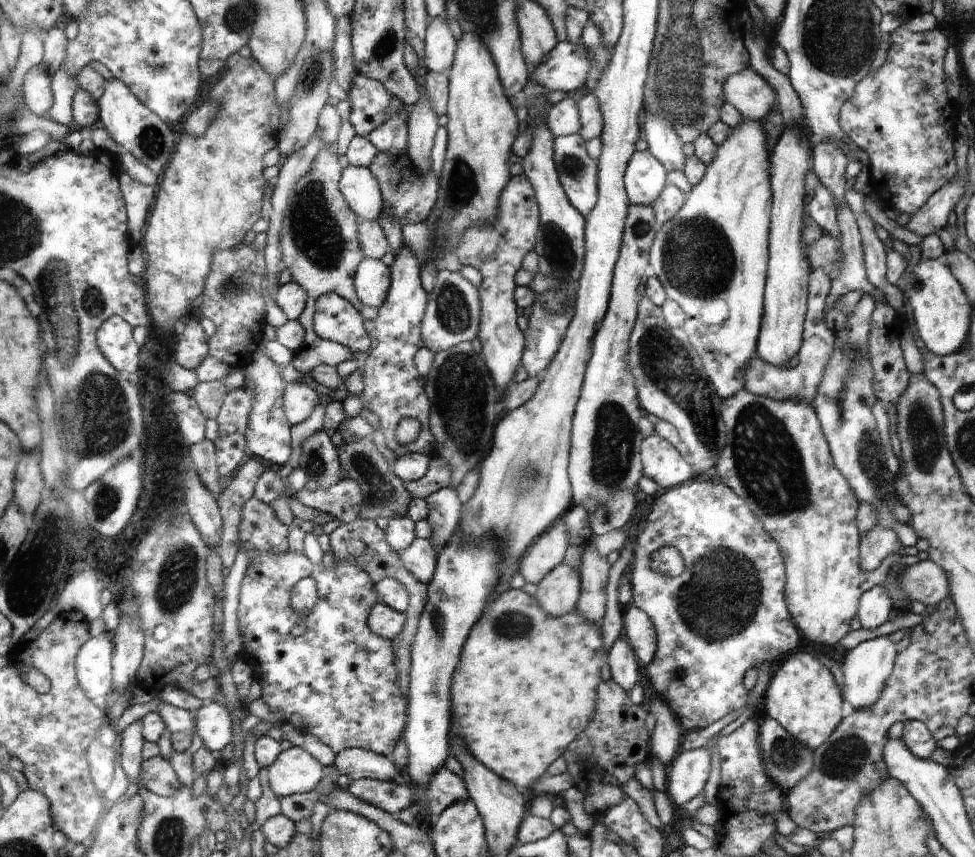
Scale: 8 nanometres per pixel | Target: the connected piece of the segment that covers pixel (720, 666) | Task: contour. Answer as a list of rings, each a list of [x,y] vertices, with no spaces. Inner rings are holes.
[[[692,479],[692,482],[685,482],[682,486],[677,486],[674,489],[666,489],[661,491],[655,498],[653,508],[647,515],[647,521],[644,524],[642,533],[636,538],[636,550],[634,550],[634,563],[632,566],[631,590],[632,599],[631,606],[638,607],[642,612],[646,612],[648,618],[652,620],[656,634],[658,635],[658,652],[655,660],[647,666],[648,676],[654,686],[656,693],[667,701],[672,714],[676,717],[678,724],[684,732],[691,730],[700,730],[718,722],[730,712],[736,712],[740,708],[746,708],[748,702],[747,688],[744,688],[743,678],[747,674],[747,670],[760,666],[760,664],[770,664],[772,660],[795,652],[796,646],[800,644],[800,636],[798,630],[786,610],[787,602],[784,602],[784,563],[786,559],[780,550],[780,546],[775,541],[763,526],[763,523],[756,518],[748,503],[740,498],[731,487],[725,484],[713,484],[709,482],[697,482]],[[662,546],[674,546],[682,560],[684,560],[684,572],[680,576],[666,576],[666,574],[658,574],[650,568],[650,556],[652,552],[660,550]]]

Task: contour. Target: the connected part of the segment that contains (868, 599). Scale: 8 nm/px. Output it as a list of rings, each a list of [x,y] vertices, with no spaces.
[[[876,585],[863,594],[859,606],[859,618],[861,628],[878,628],[884,622],[890,620],[892,612],[892,600],[888,596],[888,590]]]

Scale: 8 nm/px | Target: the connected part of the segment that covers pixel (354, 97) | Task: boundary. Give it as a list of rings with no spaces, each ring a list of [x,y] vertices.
[[[356,72],[350,78],[346,94],[350,104],[349,122],[357,135],[370,134],[383,124],[387,118],[386,108],[392,100],[383,83]]]

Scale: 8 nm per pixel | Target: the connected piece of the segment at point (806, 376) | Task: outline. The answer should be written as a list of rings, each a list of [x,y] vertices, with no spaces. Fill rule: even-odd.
[[[811,270],[810,276],[811,300],[808,305],[808,316],[806,328],[804,329],[804,340],[799,354],[799,364],[794,368],[780,368],[764,362],[762,358],[751,358],[750,365],[746,370],[746,385],[744,390],[751,391],[752,394],[766,396],[784,401],[786,398],[804,398],[810,405],[814,405],[816,390],[822,380],[822,374],[832,350],[834,350],[835,331],[828,328],[825,323],[826,298],[831,289],[831,280],[826,276],[824,270]]]

